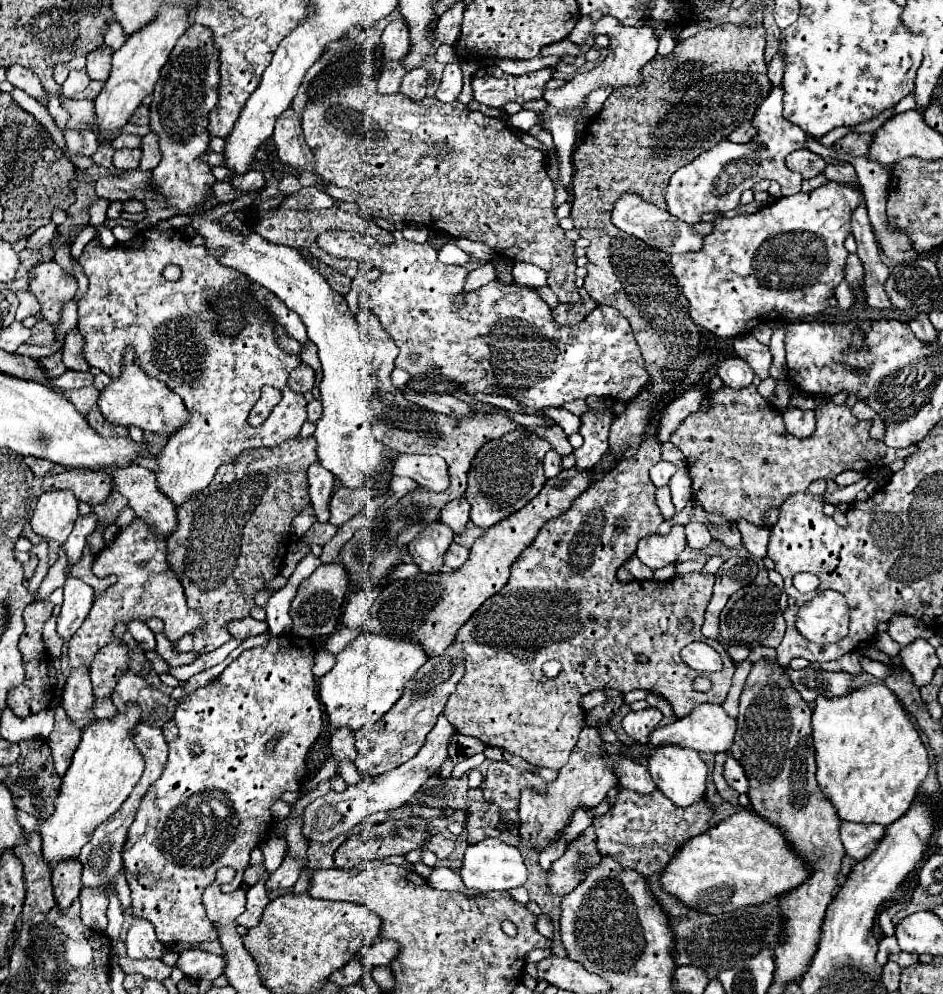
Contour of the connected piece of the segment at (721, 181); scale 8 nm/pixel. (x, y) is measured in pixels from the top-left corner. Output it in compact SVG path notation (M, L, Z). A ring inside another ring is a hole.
M782 86L770 88L768 96L762 100L760 108L756 110L752 118L752 126L758 130L758 134L744 144L732 144L730 140L722 140L708 152L700 154L694 162L686 164L684 168L678 168L668 186L666 186L666 206L668 212L688 224L694 224L700 220L700 214L704 212L728 212L734 210L740 204L740 194L746 188L752 188L762 178L776 180L782 186L784 196L792 196L800 192L802 176L788 170L784 164L784 158L804 148L804 130L782 116Z

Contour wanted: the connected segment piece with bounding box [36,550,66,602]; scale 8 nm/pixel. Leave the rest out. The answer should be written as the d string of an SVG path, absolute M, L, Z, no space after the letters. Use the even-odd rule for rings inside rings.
M60 550L60 558L58 558L58 562L48 570L44 582L42 582L40 588L38 588L38 598L36 598L36 600L46 602L46 600L50 598L50 594L64 584L64 570L66 570L66 556L64 556L64 552Z

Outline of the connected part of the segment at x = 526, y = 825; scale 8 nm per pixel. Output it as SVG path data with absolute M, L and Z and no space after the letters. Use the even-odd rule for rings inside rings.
M584 728L580 732L580 740L574 746L570 760L564 768L558 770L558 778L546 784L546 792L536 794L530 788L524 788L520 794L520 836L528 846L536 850L544 850L548 842L556 836L558 830L566 826L570 814L580 806L598 806L606 794L618 786L618 776L612 772L612 760L604 754L604 740L596 728Z

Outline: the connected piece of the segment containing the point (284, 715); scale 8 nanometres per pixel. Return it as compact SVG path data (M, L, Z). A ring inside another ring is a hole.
M284 634L284 636L272 636L264 646L258 646L258 648L250 648L250 650L244 650L216 680L212 680L210 684L206 684L204 688L198 688L190 694L190 700L186 700L184 704L180 704L176 708L176 714L174 714L174 720L176 720L176 726L178 726L178 738L168 742L168 760L164 764L164 772L160 774L160 778L156 780L156 784L152 784L152 788L148 788L148 792L144 794L142 802L140 802L140 808L136 812L136 818L128 830L128 840L126 840L126 846L124 846L124 868L126 868L126 880L128 880L128 886L132 890L132 912L136 916L142 916L146 920L150 920L156 928L156 936L162 944L178 944L178 942L192 942L192 944L198 944L198 942L212 942L216 940L216 928L212 926L212 922L208 920L206 916L206 910L202 906L202 892L206 886L210 886L216 878L216 870L222 868L222 866L230 866L236 870L236 878L230 882L230 884L224 884L220 886L220 890L226 894L226 892L234 892L240 888L242 884L242 874L248 866L248 856L252 852L254 846L260 844L260 840L267 838L267 832L270 827L270 806L272 802L276 802L280 798L282 792L286 790L298 790L300 788L300 782L304 778L304 772L306 772L306 752L308 748L314 744L314 740L320 736L322 732L322 706L320 706L320 700L316 696L316 684L314 684L314 674L312 674L312 666L314 666L314 644L308 640L308 638L300 638L300 636L294 636L294 634ZM282 734L282 738L276 742L274 750L268 752L266 750L266 742L272 738L272 736L278 736ZM192 746L198 746L200 748L200 754L194 754L192 752Z

